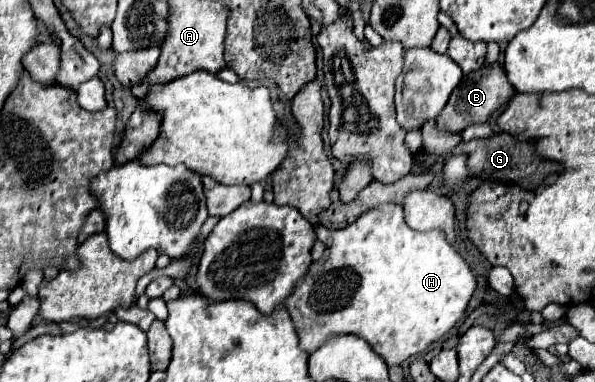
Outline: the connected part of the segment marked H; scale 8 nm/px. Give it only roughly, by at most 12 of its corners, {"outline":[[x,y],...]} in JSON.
{"outline":[[398,204],[342,230],[286,298],[312,354],[364,338],[388,366],[464,316],[472,270]]}

